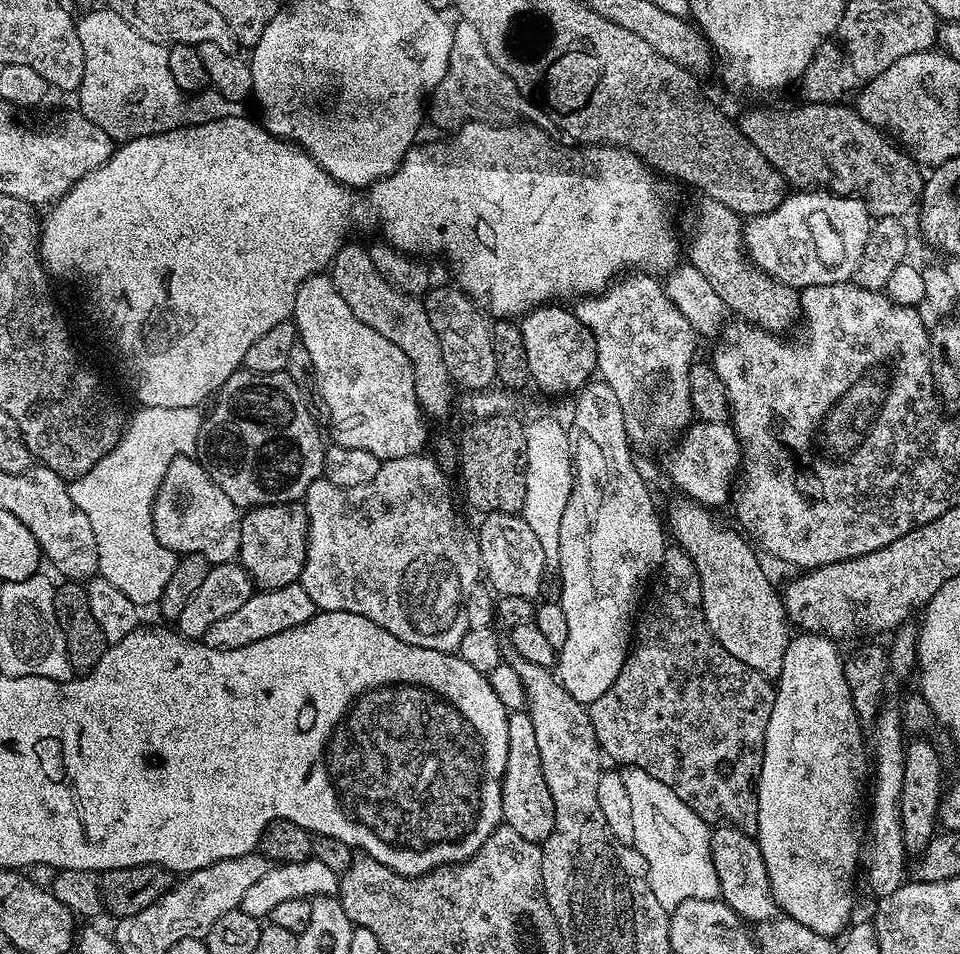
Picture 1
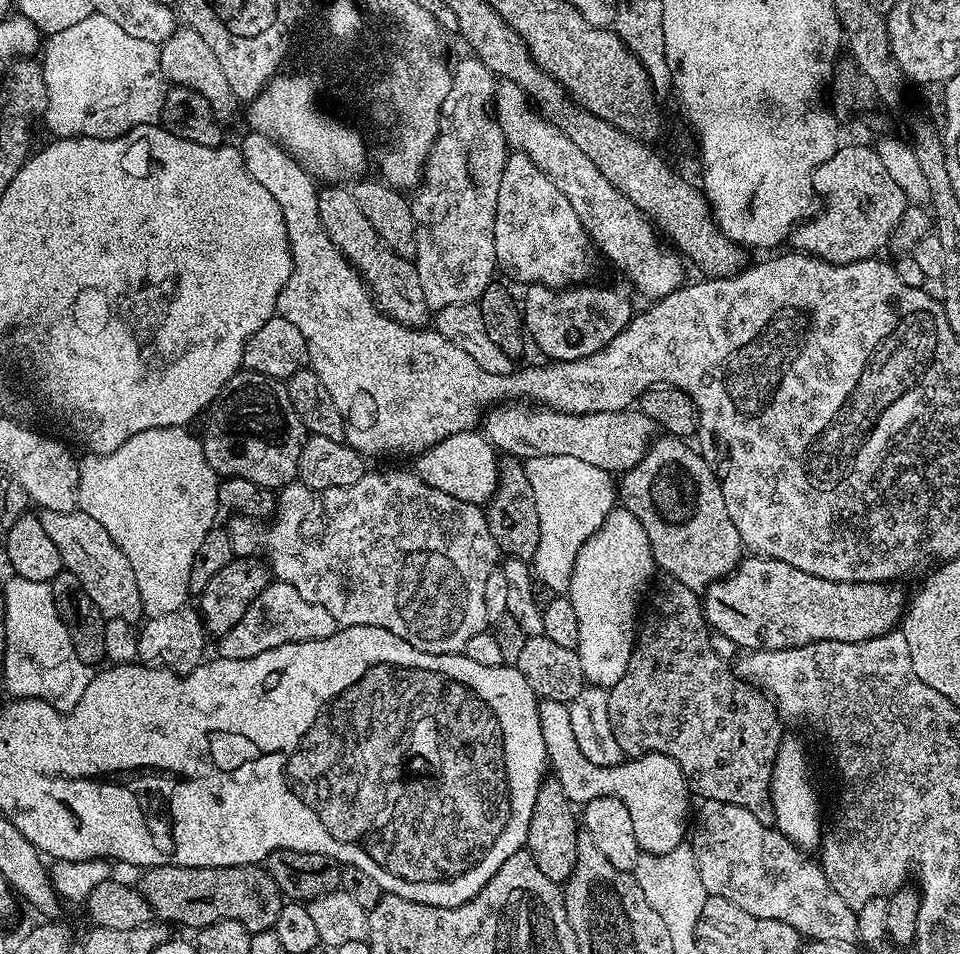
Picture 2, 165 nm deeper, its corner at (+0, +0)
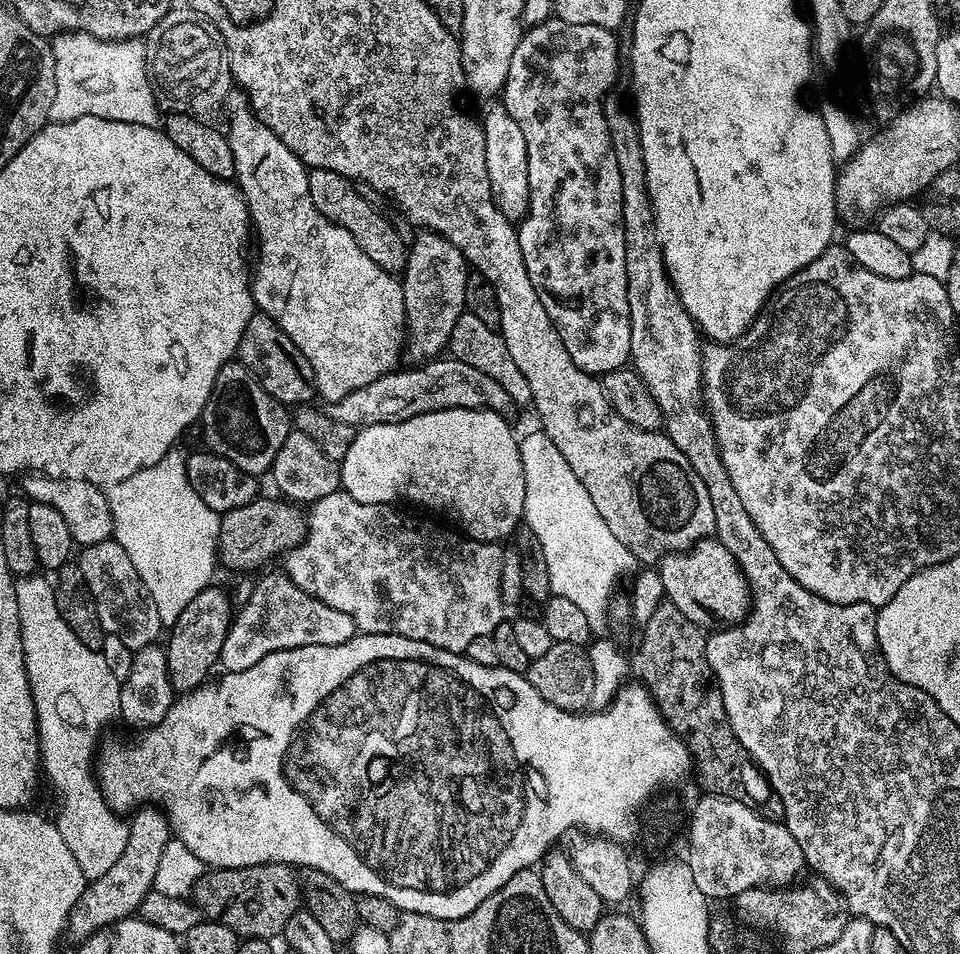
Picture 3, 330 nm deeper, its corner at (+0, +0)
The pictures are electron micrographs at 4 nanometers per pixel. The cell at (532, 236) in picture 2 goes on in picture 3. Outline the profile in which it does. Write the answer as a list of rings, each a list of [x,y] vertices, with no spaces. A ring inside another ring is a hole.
[[[492,98],[484,108],[482,127],[486,146],[486,170],[490,178],[492,193],[496,204],[513,222],[523,220],[528,213],[528,159],[526,158],[526,137],[522,135],[522,126],[510,118],[499,99]]]

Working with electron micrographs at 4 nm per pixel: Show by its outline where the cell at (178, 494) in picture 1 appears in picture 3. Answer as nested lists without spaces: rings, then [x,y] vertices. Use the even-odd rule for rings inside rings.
[[[343,490],[334,494],[326,494],[326,498],[317,500],[315,504],[307,509],[308,537],[296,548],[289,548],[282,556],[282,570],[306,594],[326,602],[326,606],[334,606],[334,610],[342,610],[342,614],[350,614],[354,618],[357,629],[361,633],[370,634],[398,634],[411,640],[421,640],[435,648],[441,648],[447,652],[467,653],[470,642],[479,636],[491,636],[492,632],[499,624],[505,623],[506,609],[502,602],[502,590],[500,589],[500,579],[502,578],[502,558],[505,549],[499,543],[487,544],[485,540],[469,540],[463,534],[455,531],[447,532],[444,528],[439,528],[436,524],[431,524],[428,520],[415,520],[412,516],[403,516],[399,512],[399,507],[390,504],[363,504]]]

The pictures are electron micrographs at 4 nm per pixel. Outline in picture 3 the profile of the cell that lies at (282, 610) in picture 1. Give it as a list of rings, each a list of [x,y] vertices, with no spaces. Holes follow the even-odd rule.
[[[283,570],[268,572],[253,583],[250,598],[235,613],[226,642],[222,642],[219,667],[224,672],[250,670],[266,654],[298,646],[338,646],[357,632],[350,614],[342,614],[342,610],[334,610],[334,606],[326,606],[326,602],[306,594]]]

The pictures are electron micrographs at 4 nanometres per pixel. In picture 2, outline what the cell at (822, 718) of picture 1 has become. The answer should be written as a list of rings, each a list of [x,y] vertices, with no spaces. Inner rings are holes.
[[[781,739],[780,749],[772,767],[772,813],[776,816],[775,829],[790,842],[797,845],[805,854],[819,849],[822,835],[820,824],[820,804],[816,801],[816,792],[811,788],[808,777],[808,756],[796,740]]]

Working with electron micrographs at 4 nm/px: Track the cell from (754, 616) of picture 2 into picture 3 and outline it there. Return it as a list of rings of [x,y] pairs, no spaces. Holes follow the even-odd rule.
[[[715,538],[700,540],[693,548],[684,552],[672,552],[669,556],[663,556],[658,561],[658,571],[662,578],[662,590],[664,591],[667,603],[678,606],[690,622],[701,626],[716,624],[712,626],[727,626],[738,624],[748,615],[748,609],[752,602],[752,594],[748,590],[748,579],[742,574],[742,570],[736,565],[736,559],[722,546]]]

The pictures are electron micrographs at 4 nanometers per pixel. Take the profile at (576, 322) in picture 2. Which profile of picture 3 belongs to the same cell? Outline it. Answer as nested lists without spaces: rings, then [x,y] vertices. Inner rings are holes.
[[[557,18],[545,20],[539,25],[537,32],[540,32],[536,36],[537,42],[540,43],[537,48],[534,37],[528,34],[521,35],[518,46],[514,50],[514,58],[510,58],[510,74],[506,74],[502,93],[504,109],[508,111],[510,118],[514,118],[514,122],[518,122],[518,126],[522,126],[522,135],[526,137],[528,213],[523,220],[519,221],[516,230],[518,246],[522,246],[526,274],[530,274],[530,282],[534,290],[538,290],[538,298],[542,306],[546,306],[546,314],[550,314],[550,322],[554,322],[562,338],[562,346],[566,346],[566,354],[574,358],[574,366],[600,378],[605,372],[624,368],[629,363],[632,354],[630,350],[630,302],[626,298],[628,275],[626,274],[626,234],[622,218],[622,170],[618,170],[618,158],[614,156],[614,146],[610,140],[610,126],[604,117],[604,104],[602,103],[609,95],[607,92],[615,86],[616,75],[620,72],[620,44],[616,41],[615,31],[598,25],[571,25],[570,22]]]

